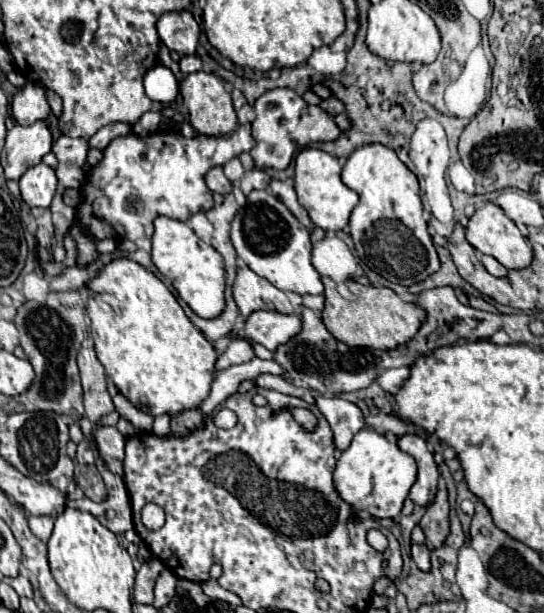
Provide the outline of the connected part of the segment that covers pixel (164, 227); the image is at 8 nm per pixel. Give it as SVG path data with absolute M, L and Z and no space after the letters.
M156 217L154 219L154 237L152 237L152 261L156 269L172 279L178 295L190 305L190 309L204 317L218 317L224 309L224 263L220 253L212 245L204 243L194 235L194 231L176 219Z

